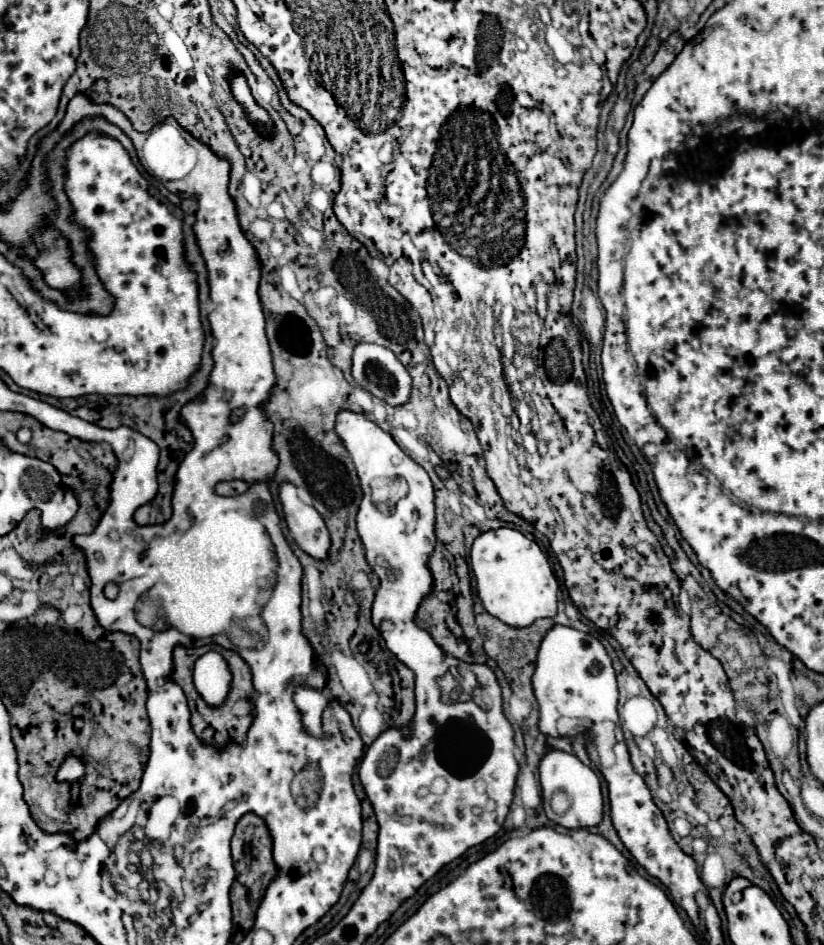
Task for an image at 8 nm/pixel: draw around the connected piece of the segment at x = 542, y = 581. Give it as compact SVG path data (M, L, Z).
M500 527L494 531L482 533L474 541L470 551L470 568L476 577L476 591L482 601L484 609L498 617L502 623L510 627L528 627L536 619L542 617L554 617L556 615L556 595L558 595L558 581L550 569L550 563L546 555L540 551L538 543L524 537L518 529L512 527Z

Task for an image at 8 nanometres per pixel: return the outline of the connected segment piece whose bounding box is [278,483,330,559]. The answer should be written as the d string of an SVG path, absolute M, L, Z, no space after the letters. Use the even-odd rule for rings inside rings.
M282 483L278 487L278 495L286 525L292 531L298 547L316 559L324 559L330 547L330 539L320 513L312 505L304 505L298 499L298 491L292 483Z

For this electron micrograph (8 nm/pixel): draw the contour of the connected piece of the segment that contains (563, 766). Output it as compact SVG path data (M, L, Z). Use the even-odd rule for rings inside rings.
M550 751L542 757L540 761L540 787L542 787L542 805L550 821L566 827L566 829L582 829L582 827L594 827L602 821L602 809L604 809L604 799L602 799L602 789L600 789L600 779L598 775L584 765L576 755L566 753L566 751ZM554 791L566 791L570 795L570 811L564 815L556 815L550 809L550 797Z

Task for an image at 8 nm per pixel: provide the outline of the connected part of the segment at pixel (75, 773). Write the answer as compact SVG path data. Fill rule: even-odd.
M68 757L62 763L62 767L60 767L58 775L56 775L58 781L70 781L72 783L74 795L78 795L78 783L82 781L82 777L84 777L84 763L80 759L72 759L72 757Z

